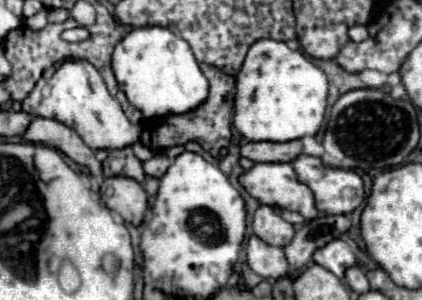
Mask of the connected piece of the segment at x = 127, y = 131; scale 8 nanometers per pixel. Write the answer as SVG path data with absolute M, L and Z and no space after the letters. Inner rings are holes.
M67 60L49 78L41 78L31 96L23 102L23 110L31 116L55 118L63 122L73 128L93 150L125 148L131 146L141 134L141 126L129 122L121 104L109 94L101 74L87 60Z

